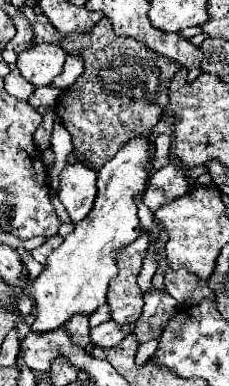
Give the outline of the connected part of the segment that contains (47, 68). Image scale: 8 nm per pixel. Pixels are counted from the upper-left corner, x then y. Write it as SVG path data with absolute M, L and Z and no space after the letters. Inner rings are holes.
M36 43L32 49L22 51L18 55L16 67L34 87L44 87L50 85L52 79L62 73L64 61L66 51L60 45Z

